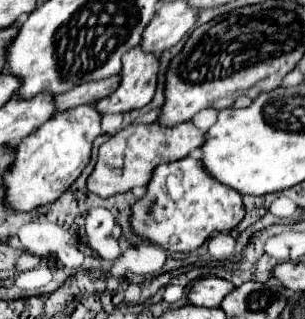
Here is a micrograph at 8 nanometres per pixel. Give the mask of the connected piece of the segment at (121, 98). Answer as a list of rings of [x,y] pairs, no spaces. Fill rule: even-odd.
[[[141,45],[127,51],[127,55],[123,55],[123,67],[119,73],[121,85],[117,87],[117,91],[97,103],[99,113],[125,113],[145,107],[155,95],[157,73],[159,55],[143,51]]]

